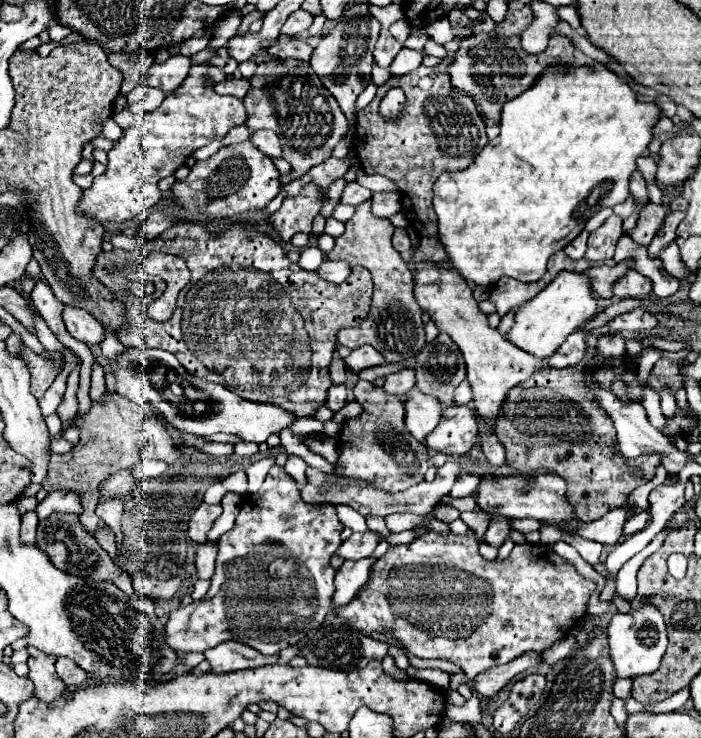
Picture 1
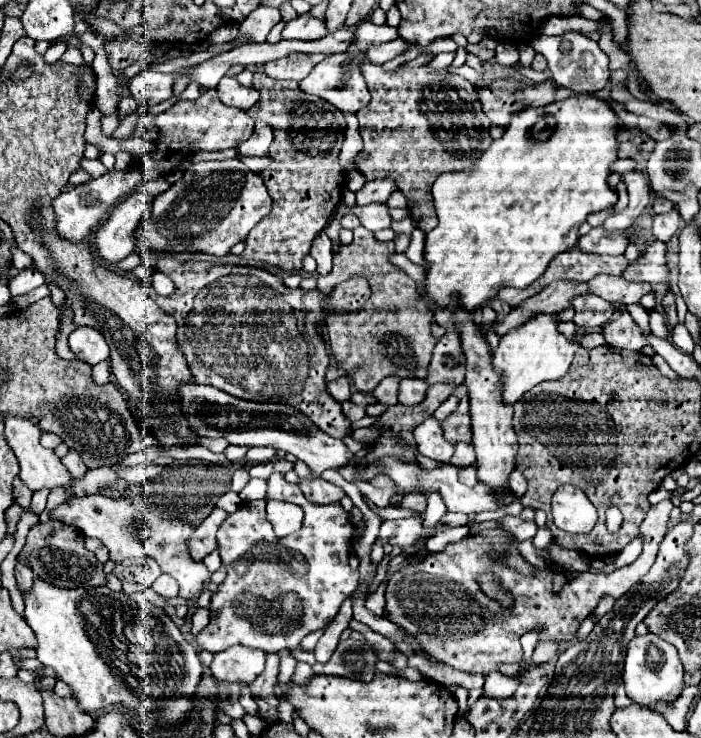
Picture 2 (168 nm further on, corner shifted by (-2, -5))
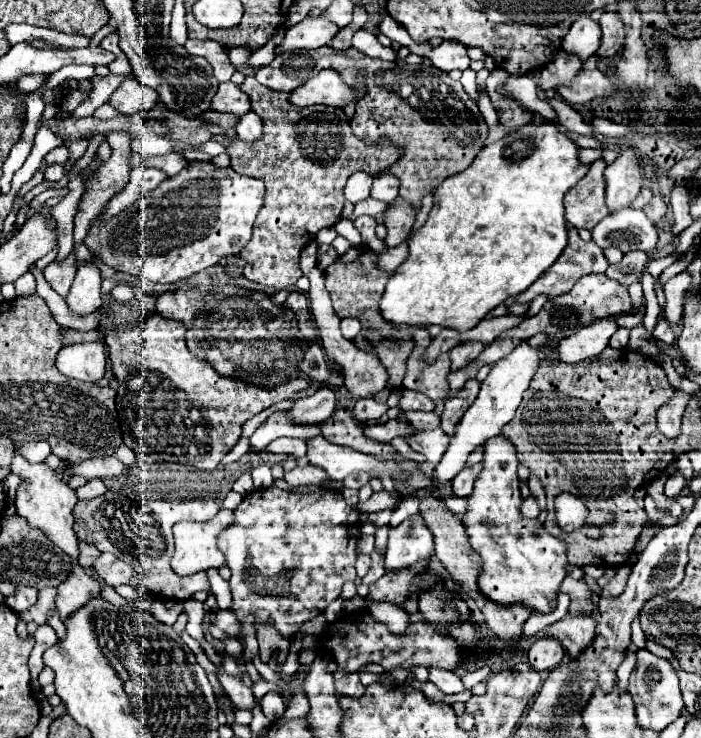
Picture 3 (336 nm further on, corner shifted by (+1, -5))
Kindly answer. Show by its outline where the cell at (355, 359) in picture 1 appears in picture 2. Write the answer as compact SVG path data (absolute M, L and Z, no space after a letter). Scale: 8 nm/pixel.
M350 374L340 376L340 378L332 380L332 382L328 382L328 390L330 390L330 394L332 394L338 402L348 400L348 398L350 398Z

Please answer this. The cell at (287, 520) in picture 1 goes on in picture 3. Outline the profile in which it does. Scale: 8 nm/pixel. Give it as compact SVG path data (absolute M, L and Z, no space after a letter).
M271 486L271 488L265 488L265 490L253 490L251 494L247 494L247 498L245 498L245 500L239 504L239 508L235 510L235 524L229 526L229 528L225 528L225 530L219 534L219 548L221 548L221 552L225 554L227 566L229 566L231 572L233 572L233 576L231 576L231 580L229 580L231 592L233 592L233 612L237 614L239 620L243 620L249 612L253 612L255 618L257 618L257 626L263 624L263 622L269 622L269 624L273 624L285 638L291 638L291 636L303 626L305 620L315 618L317 614L321 614L321 612L327 608L327 604L331 604L331 602L339 596L339 592L341 592L341 588L343 588L343 584L345 584L347 580L355 580L355 578L357 578L357 576L355 576L357 536L359 536L359 512L357 512L357 508L349 506L349 504L343 500L343 496L341 496L339 490L325 490L325 492L317 492L317 494L287 492L287 490L277 488L277 486Z

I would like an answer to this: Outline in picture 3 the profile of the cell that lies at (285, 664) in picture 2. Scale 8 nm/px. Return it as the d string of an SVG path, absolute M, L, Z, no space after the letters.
M275 692L267 694L267 696L261 700L261 712L263 712L269 720L277 720L277 718L281 718L283 712L285 712L285 704L283 704L281 696L275 694Z

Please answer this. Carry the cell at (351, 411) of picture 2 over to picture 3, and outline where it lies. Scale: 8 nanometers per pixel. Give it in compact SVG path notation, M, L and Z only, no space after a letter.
M361 398L361 400L357 400L357 404L355 404L353 416L355 416L357 420L361 420L361 422L379 420L387 410L389 410L387 404L379 404L379 402L375 402L373 398Z

